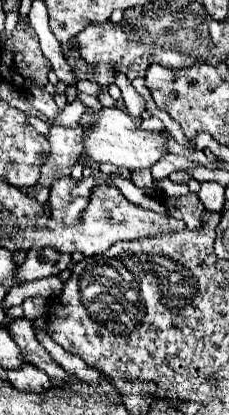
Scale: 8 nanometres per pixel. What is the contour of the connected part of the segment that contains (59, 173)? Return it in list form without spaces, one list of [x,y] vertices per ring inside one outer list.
[[[51,127],[47,141],[51,143],[51,153],[41,167],[39,183],[45,185],[49,181],[67,177],[83,153],[83,131],[67,129],[67,127]]]

